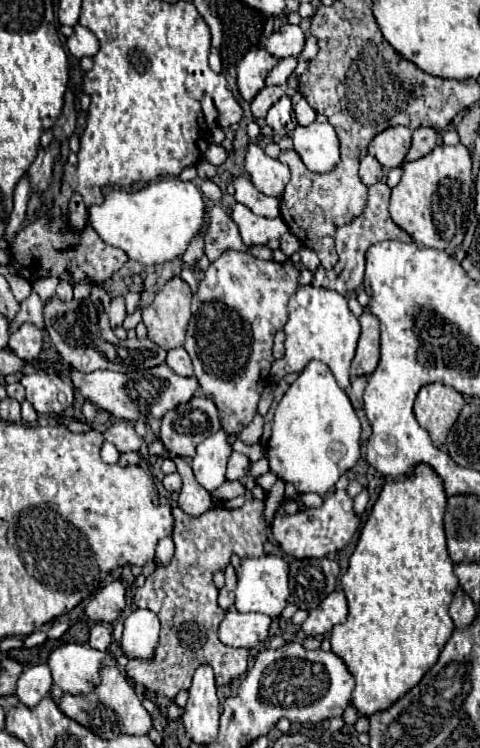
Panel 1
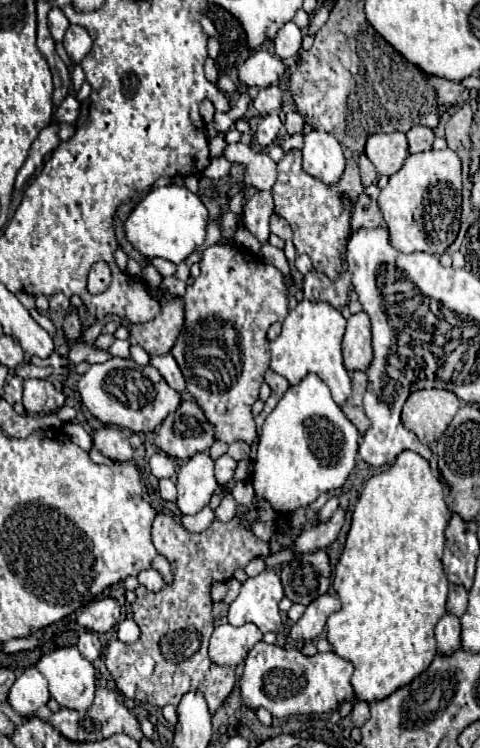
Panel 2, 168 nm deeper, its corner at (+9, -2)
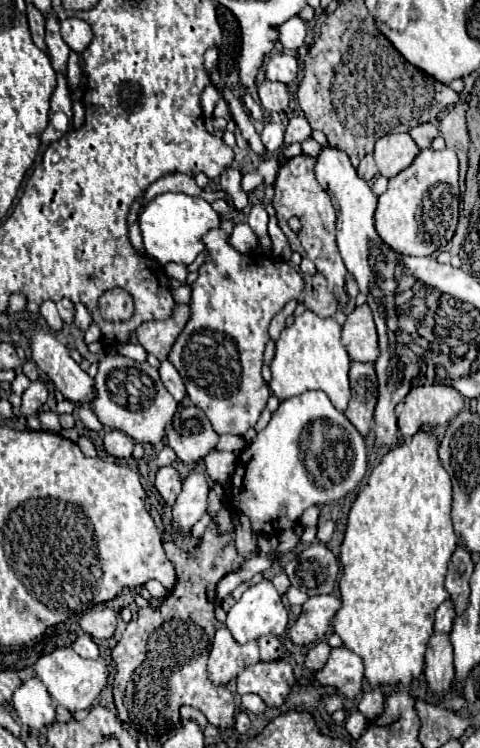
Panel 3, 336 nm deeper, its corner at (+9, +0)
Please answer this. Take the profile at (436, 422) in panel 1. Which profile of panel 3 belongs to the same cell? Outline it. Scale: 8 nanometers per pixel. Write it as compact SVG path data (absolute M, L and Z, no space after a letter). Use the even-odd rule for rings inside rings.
M444 384L412 388L398 405L397 425L404 438L414 436L420 426L440 426L454 420L464 408L458 390Z

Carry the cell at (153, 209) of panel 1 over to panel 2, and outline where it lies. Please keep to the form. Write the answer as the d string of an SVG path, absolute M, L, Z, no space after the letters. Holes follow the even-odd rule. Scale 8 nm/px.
M164 186L164 188L152 188L130 212L130 216L124 222L126 240L140 252L144 258L164 258L174 264L180 264L188 258L192 250L204 244L206 238L206 222L208 222L208 210L200 202L200 198L190 192L184 186Z

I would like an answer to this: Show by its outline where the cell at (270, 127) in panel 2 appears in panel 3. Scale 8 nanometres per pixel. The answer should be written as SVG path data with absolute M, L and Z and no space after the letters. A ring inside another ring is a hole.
M264 122L264 130L262 130L262 144L266 146L268 152L278 152L282 148L282 140L284 140L284 126L282 124L272 124L272 122Z

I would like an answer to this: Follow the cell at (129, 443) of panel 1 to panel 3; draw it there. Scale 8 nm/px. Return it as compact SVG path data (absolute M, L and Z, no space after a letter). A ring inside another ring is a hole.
M110 430L104 436L104 448L114 458L130 458L132 448L134 448L134 440L120 430Z

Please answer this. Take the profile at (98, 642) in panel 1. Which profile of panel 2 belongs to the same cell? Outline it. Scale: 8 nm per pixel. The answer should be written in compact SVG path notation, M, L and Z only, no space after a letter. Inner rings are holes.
M82 632L80 634L80 640L78 640L78 644L76 644L76 648L80 650L80 654L86 658L86 660L96 660L98 656L100 656L100 648L102 648L102 644L100 644L100 640L98 640L98 634L96 632Z

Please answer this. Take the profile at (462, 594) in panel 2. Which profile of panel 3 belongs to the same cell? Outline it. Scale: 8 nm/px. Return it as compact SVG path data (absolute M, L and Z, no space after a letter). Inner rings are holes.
M450 600L442 602L436 610L436 616L434 616L434 632L444 632L448 634L452 630L452 620L454 620L456 612L454 612L454 606Z

